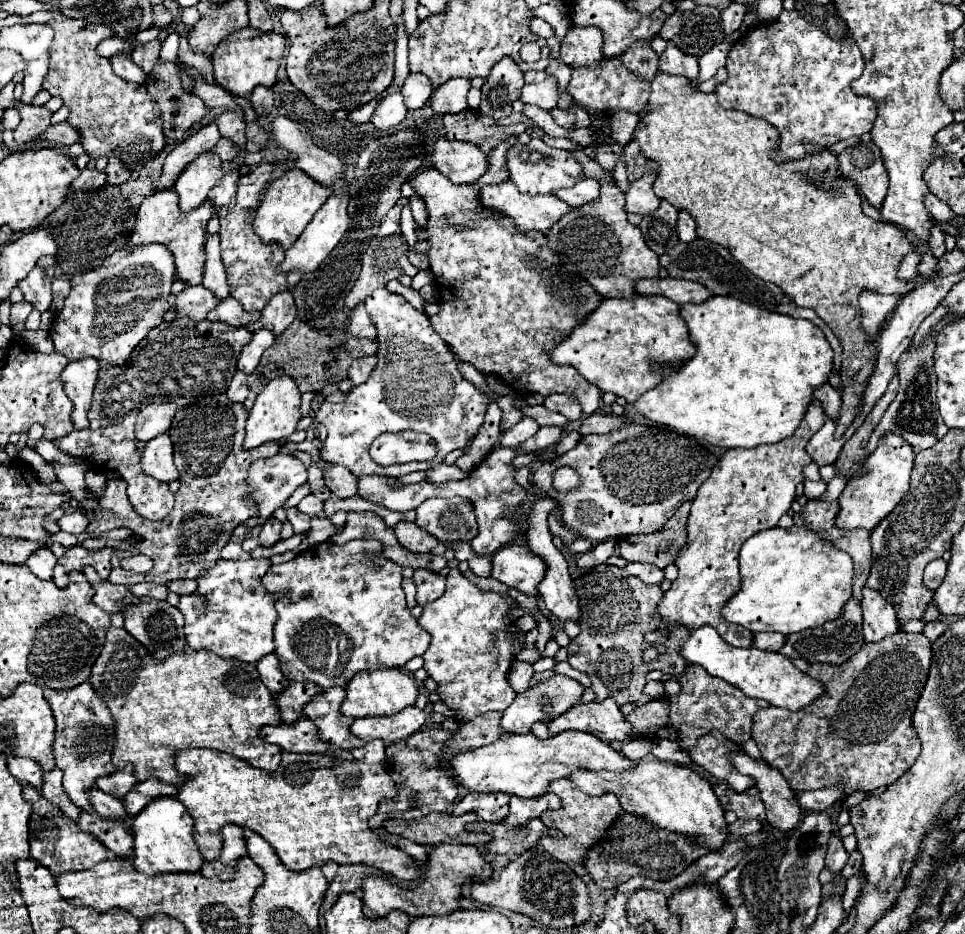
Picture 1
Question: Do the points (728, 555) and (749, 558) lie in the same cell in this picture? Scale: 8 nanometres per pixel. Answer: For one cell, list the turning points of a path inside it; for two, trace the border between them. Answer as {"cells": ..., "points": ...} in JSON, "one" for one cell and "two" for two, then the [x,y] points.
{"cells":"two","points":[[722,610],[722,605],[726,604],[730,595],[735,595],[741,589],[739,554],[742,545],[751,536],[763,530],[778,527]]}

